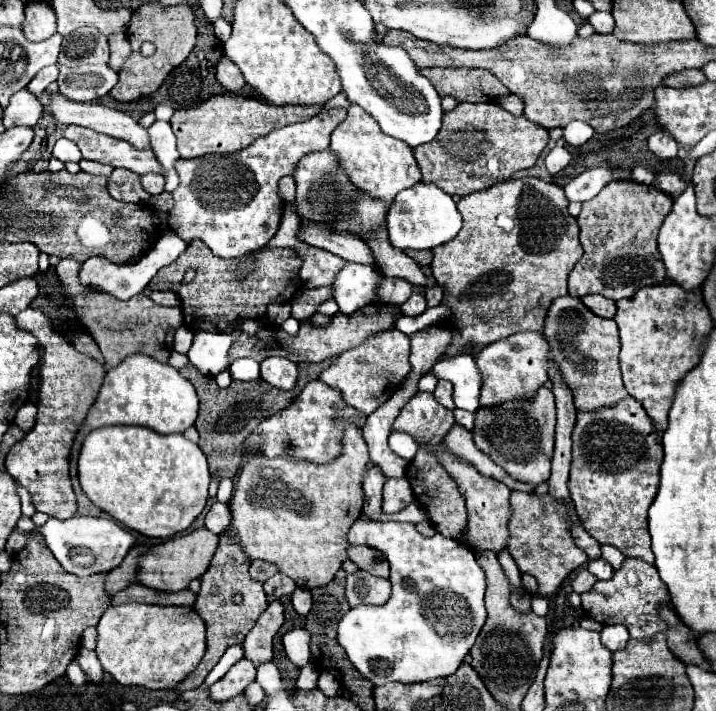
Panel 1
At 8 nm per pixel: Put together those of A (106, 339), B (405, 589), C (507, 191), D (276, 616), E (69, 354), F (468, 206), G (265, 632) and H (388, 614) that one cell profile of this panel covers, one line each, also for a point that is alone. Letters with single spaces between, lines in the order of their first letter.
A
B H
C F
D G
E

